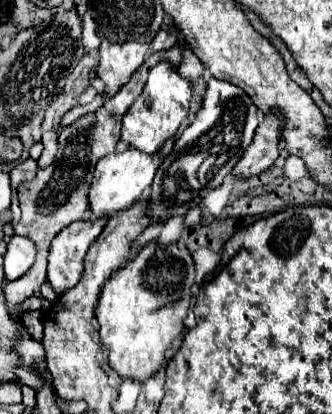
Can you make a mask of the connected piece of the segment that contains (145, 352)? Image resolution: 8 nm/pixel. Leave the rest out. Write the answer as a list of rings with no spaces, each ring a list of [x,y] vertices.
[[[153,240],[103,284],[95,318],[101,326],[101,344],[109,348],[109,364],[123,378],[143,382],[161,368],[171,342],[183,332],[183,318],[191,304],[193,280],[195,262],[189,250]]]

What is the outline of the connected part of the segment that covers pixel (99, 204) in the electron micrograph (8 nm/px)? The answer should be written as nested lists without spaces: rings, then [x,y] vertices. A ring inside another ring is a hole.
[[[127,148],[121,154],[109,154],[103,160],[97,162],[93,172],[93,184],[89,188],[89,210],[93,214],[93,220],[109,216],[111,210],[121,210],[131,206],[133,202],[141,200],[145,196],[145,190],[151,186],[153,176],[159,168],[161,160],[159,156],[143,156],[141,152],[135,152],[135,148]],[[121,172],[121,174],[119,174]]]

